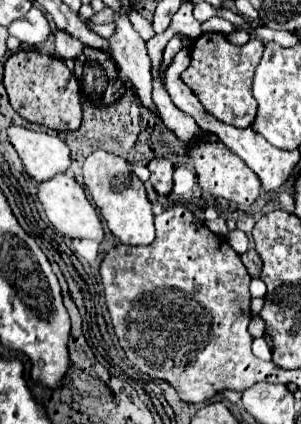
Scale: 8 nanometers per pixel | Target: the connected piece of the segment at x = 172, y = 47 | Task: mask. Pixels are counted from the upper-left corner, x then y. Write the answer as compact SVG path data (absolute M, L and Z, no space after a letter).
M181 34L173 36L173 38L167 42L167 46L165 46L165 50L163 50L163 62L161 62L161 68L159 68L159 76L163 76L167 64L171 64L173 56L175 56L179 50L181 50Z

